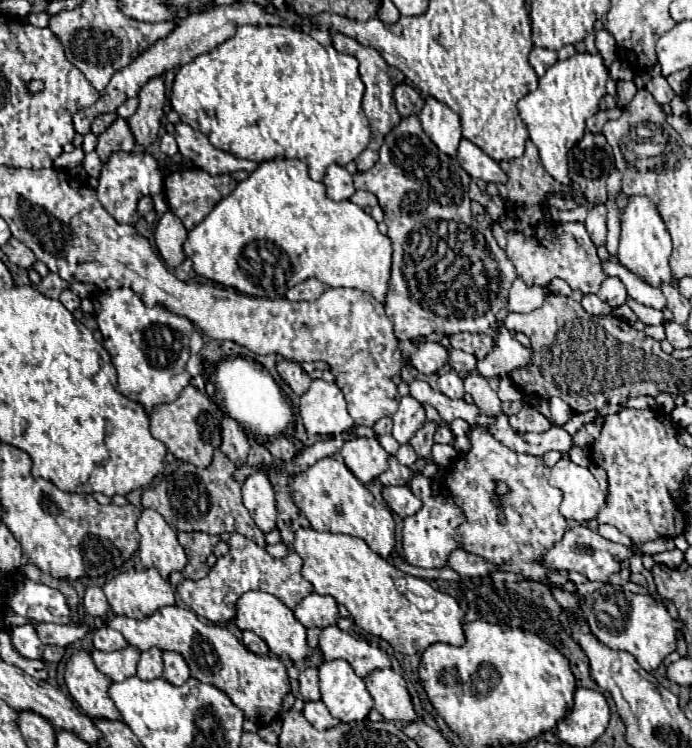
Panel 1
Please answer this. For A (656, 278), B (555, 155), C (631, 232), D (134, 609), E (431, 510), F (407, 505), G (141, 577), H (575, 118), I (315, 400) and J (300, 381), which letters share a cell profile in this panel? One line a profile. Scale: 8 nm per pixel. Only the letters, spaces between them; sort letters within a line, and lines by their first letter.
A C
B H
D G
E
F
I
J

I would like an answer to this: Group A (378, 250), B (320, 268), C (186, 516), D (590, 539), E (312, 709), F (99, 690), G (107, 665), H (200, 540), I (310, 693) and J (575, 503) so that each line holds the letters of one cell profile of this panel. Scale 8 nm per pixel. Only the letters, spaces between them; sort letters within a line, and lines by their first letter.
A B
C
D
E
F
G
H
I
J

